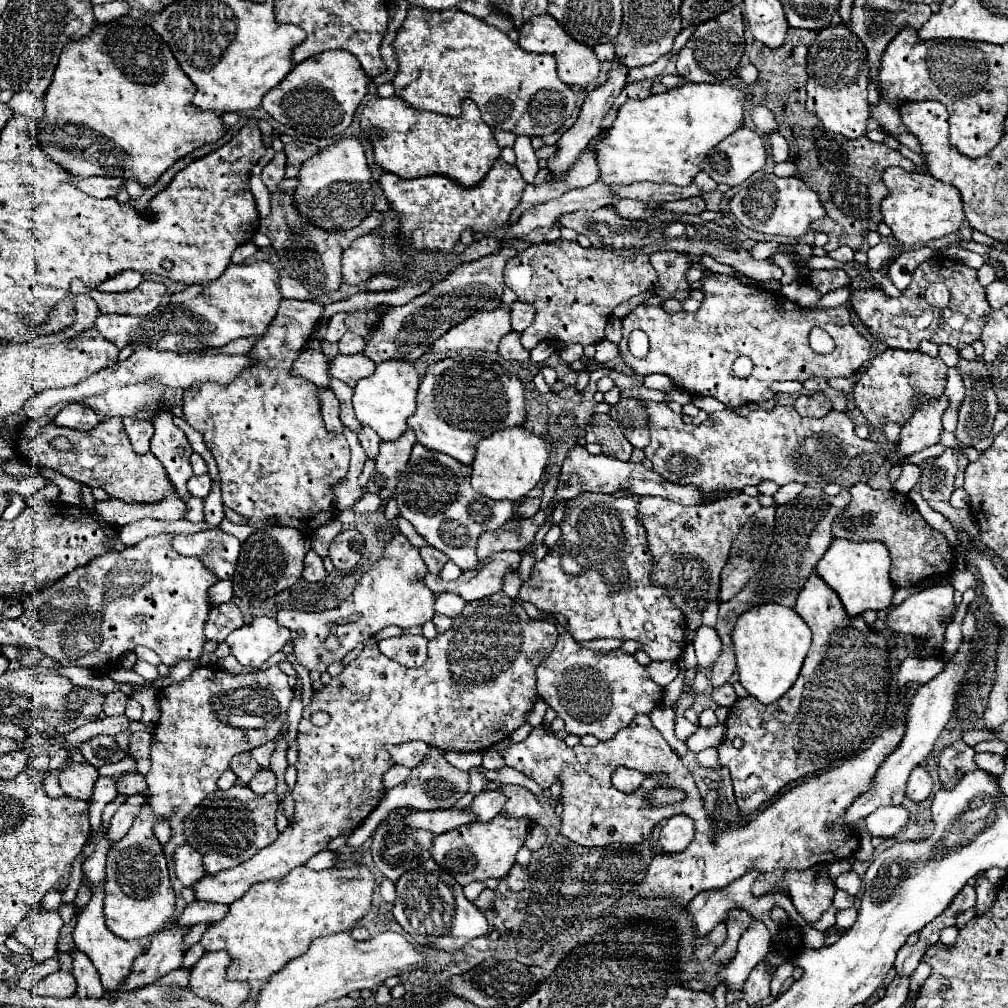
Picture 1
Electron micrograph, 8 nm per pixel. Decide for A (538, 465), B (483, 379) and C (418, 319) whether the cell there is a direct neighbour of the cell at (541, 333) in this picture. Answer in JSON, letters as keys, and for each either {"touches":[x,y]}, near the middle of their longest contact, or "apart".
{"A":"apart","B":"apart","C":{"touches":[504,268]}}

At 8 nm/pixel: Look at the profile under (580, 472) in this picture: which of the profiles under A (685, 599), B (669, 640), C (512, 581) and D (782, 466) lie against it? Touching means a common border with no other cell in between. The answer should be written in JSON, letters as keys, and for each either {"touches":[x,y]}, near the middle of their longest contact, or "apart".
{"A":{"touches":[670,500]},"B":{"touches":[589,491]},"C":"apart","D":{"touches":[688,484]}}

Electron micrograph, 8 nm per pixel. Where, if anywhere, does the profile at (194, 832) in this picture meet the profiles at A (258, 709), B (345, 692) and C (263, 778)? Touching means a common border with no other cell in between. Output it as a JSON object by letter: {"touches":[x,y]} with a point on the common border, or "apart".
{"A":{"touches":[187,817]},"B":{"touches":[246,860]},"C":{"touches":[257,793]}}

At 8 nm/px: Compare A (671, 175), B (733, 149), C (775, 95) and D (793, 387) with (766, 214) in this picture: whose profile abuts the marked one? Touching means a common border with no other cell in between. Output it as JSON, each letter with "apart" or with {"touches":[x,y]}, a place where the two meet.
{"A":"apart","B":{"touches":[748,178]},"C":{"touches":[818,197]},"D":"apart"}

